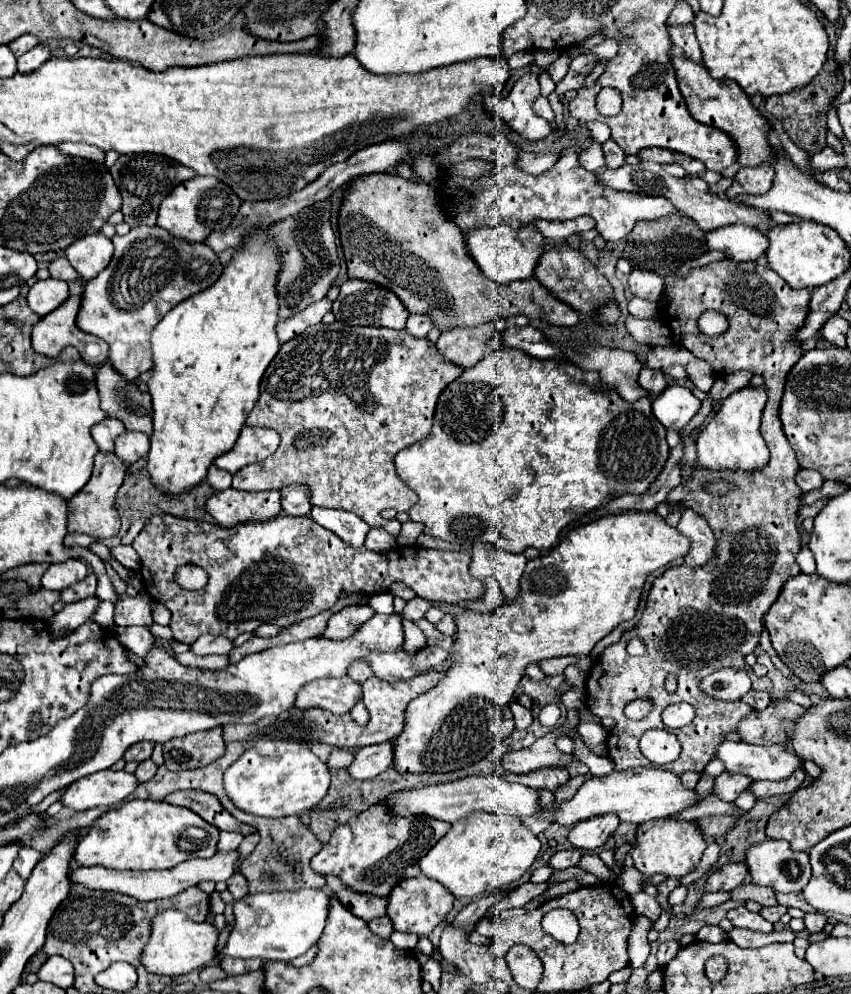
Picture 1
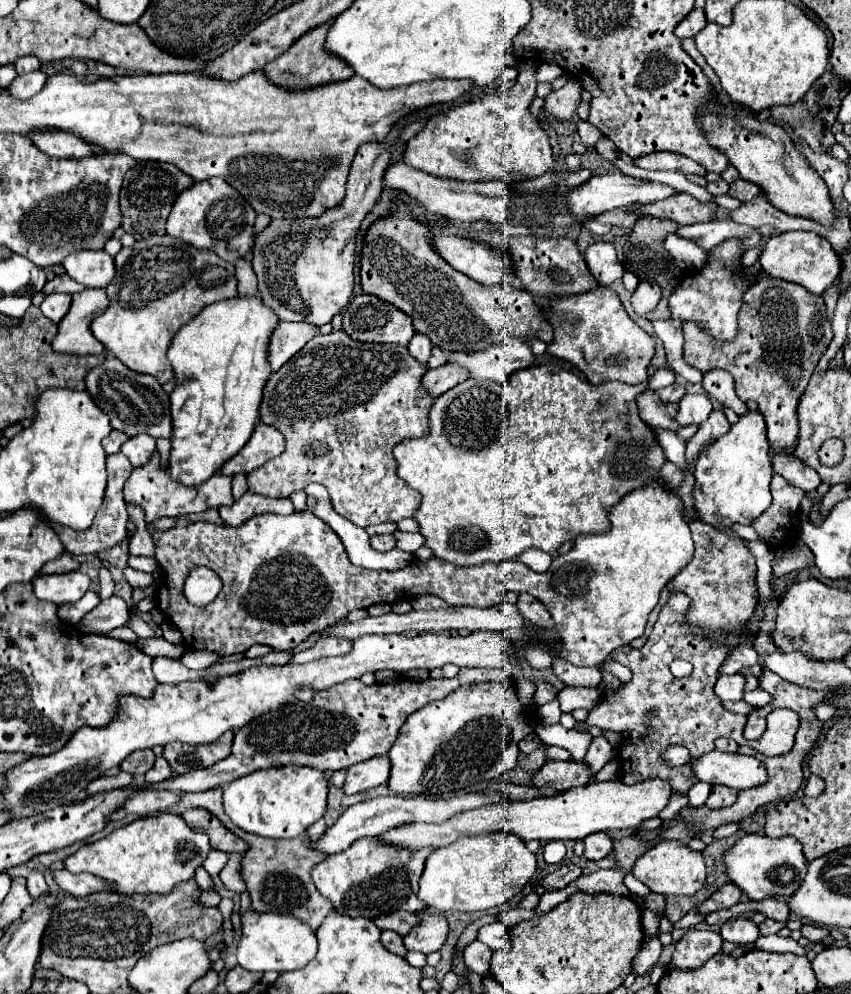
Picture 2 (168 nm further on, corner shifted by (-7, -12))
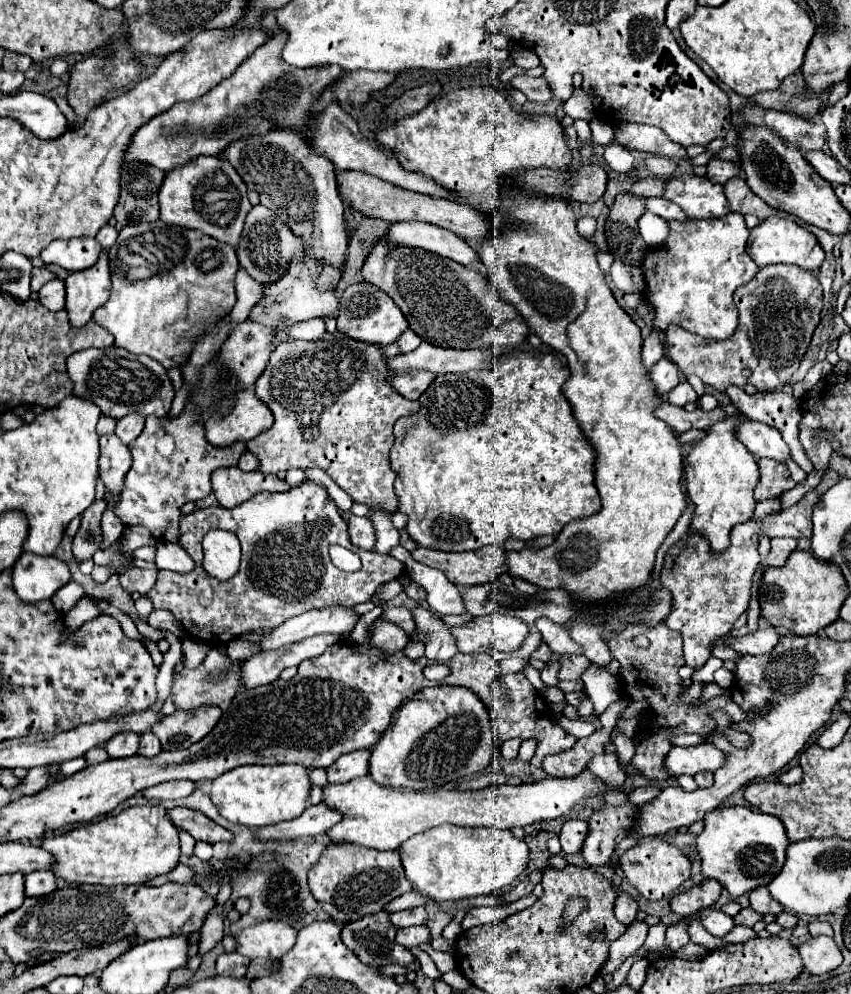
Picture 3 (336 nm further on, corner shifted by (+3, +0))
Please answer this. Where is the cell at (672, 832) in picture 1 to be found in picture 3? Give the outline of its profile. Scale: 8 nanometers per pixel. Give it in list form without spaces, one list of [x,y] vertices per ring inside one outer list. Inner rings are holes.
[[[641,837],[635,847],[625,851],[619,859],[619,867],[625,873],[625,877],[631,881],[631,885],[651,901],[667,899],[673,895],[673,891],[685,883],[691,877],[691,861],[683,855],[681,849],[667,843],[661,837]]]

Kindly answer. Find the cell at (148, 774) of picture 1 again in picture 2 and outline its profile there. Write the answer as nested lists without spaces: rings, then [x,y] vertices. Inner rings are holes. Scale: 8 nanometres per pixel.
[[[157,757],[157,759],[155,759],[155,765],[151,767],[151,771],[147,771],[145,781],[147,781],[147,783],[159,783],[159,781],[171,777],[171,773],[173,773],[173,771],[171,771],[169,763],[167,763],[163,757]]]

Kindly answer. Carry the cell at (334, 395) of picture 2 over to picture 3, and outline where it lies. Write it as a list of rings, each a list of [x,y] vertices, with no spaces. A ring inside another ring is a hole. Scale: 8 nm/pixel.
[[[325,333],[321,339],[317,341],[299,341],[299,339],[285,339],[281,341],[273,353],[271,353],[271,359],[265,367],[265,371],[259,375],[259,379],[255,381],[255,395],[257,399],[261,399],[269,409],[271,413],[275,415],[275,423],[269,431],[261,433],[257,439],[253,439],[253,443],[247,443],[247,449],[257,457],[259,461],[259,467],[257,471],[261,473],[267,473],[267,475],[273,475],[277,471],[289,471],[289,469],[309,469],[309,467],[319,467],[323,469],[341,489],[345,489],[345,493],[353,499],[353,503],[363,503],[367,507],[381,507],[383,511],[397,511],[397,505],[399,505],[399,497],[393,489],[393,483],[395,483],[395,471],[391,469],[389,465],[389,451],[393,447],[393,423],[399,419],[399,417],[407,417],[407,415],[413,415],[419,411],[419,401],[409,401],[405,399],[403,395],[399,395],[395,391],[395,387],[391,385],[391,377],[393,377],[393,369],[387,365],[387,355],[383,351],[383,347],[379,345],[371,345],[371,343],[365,343],[365,341],[357,341],[357,339],[351,339],[343,333]]]

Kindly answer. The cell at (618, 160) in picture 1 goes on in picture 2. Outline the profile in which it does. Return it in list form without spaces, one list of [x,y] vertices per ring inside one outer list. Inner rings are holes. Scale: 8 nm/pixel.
[[[603,135],[599,141],[597,141],[595,149],[597,149],[597,153],[599,153],[603,159],[607,159],[607,161],[613,161],[615,157],[619,157],[615,143],[611,143],[611,139],[607,139],[605,135]]]

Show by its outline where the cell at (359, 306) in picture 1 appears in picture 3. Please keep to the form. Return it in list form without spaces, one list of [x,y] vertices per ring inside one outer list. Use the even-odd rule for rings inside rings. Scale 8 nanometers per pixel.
[[[355,283],[349,285],[343,295],[341,295],[341,305],[339,305],[339,317],[337,317],[337,329],[353,339],[365,341],[365,343],[379,343],[379,345],[389,345],[399,339],[399,335],[407,329],[407,321],[399,307],[393,303],[393,299],[377,289],[371,283]]]

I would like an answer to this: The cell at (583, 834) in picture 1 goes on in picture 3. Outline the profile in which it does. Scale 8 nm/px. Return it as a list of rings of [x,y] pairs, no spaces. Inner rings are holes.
[[[569,819],[565,821],[561,833],[559,833],[559,841],[561,841],[561,847],[565,853],[577,853],[581,851],[585,839],[587,839],[587,833],[589,833],[589,825],[587,821],[581,821],[581,819]]]

